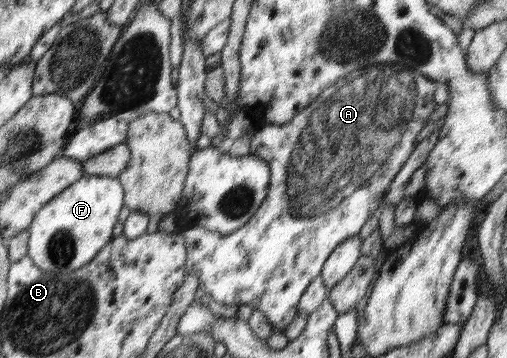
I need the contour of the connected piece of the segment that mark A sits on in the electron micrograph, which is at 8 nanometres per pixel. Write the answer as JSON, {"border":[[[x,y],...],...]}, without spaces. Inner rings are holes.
{"border":[[[379,62],[373,66],[366,66],[360,71],[349,72],[343,78],[339,78],[333,89],[325,89],[317,98],[310,102],[301,112],[298,112],[287,124],[267,124],[261,129],[253,130],[250,155],[265,160],[270,166],[270,182],[267,196],[256,214],[245,226],[231,232],[221,234],[211,232],[201,227],[181,227],[180,235],[185,239],[187,258],[185,270],[187,274],[196,274],[203,292],[209,294],[213,300],[221,304],[249,304],[253,309],[258,310],[266,316],[267,322],[275,331],[284,332],[289,323],[298,314],[298,304],[301,296],[309,287],[309,284],[321,275],[321,271],[327,257],[347,238],[355,236],[363,228],[365,222],[379,208],[384,196],[390,188],[391,182],[401,170],[403,164],[409,159],[414,148],[417,146],[417,134],[428,123],[429,116],[437,108],[433,100],[435,92],[435,81],[423,76],[413,69],[407,68],[399,62]]]}

